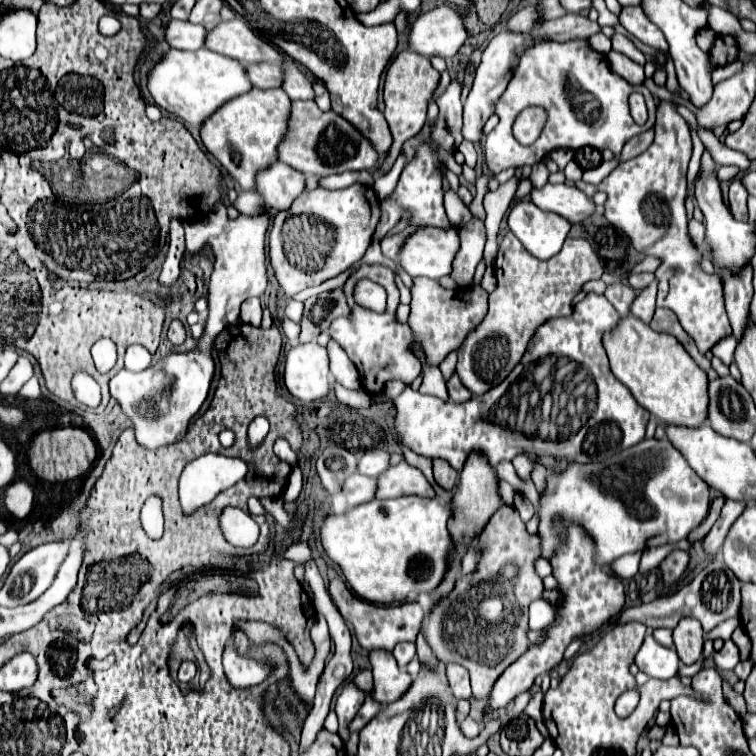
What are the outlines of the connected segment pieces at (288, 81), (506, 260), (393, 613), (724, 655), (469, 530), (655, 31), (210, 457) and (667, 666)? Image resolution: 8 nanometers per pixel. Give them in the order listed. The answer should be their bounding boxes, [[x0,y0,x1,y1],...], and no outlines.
[[281,59,315,101],[457,231,603,395],[329,577,421,651],[713,639,739,671],[431,453,503,603],[619,7,669,53],[179,453,248,513],[635,635,679,679]]

